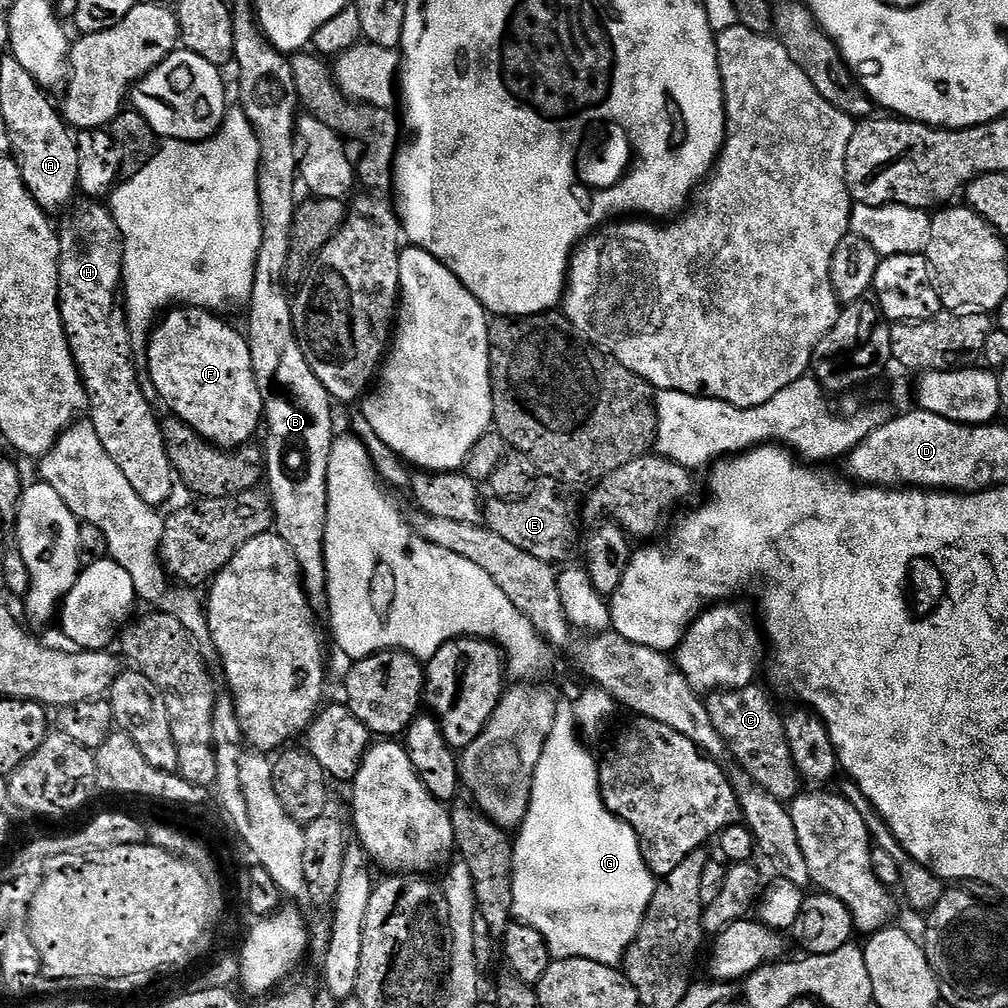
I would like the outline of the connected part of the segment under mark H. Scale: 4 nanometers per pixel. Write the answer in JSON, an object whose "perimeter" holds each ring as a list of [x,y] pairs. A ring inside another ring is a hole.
{"perimeter":[[[92,202],[85,212],[76,212],[64,224],[64,229],[59,229],[60,237],[60,317],[64,323],[64,333],[68,336],[68,345],[72,351],[72,357],[76,363],[76,371],[79,379],[82,381],[83,391],[88,394],[88,403],[90,405],[90,423],[94,426],[94,430],[98,434],[98,438],[102,442],[102,446],[106,450],[106,454],[110,454],[110,458],[114,458],[114,462],[118,466],[118,470],[122,470],[122,474],[126,474],[126,478],[130,481],[130,486],[134,486],[134,490],[142,498],[142,502],[146,502],[151,508],[159,509],[160,504],[164,504],[172,496],[172,487],[177,487],[178,480],[172,470],[172,463],[166,454],[166,442],[164,441],[164,430],[161,421],[156,421],[156,412],[148,405],[148,400],[144,397],[144,392],[140,389],[140,380],[136,377],[136,368],[132,365],[132,360],[128,355],[132,352],[134,341],[128,335],[128,321],[126,319],[125,309],[116,301],[116,291],[119,290],[120,284],[122,288],[122,241],[120,239],[120,231],[116,225],[116,219],[113,218],[111,211],[107,207],[104,208],[103,203]]]}

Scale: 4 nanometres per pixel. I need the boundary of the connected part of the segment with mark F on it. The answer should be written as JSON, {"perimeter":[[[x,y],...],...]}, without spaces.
{"perimeter":[[[173,307],[147,337],[148,376],[157,394],[172,407],[171,415],[175,419],[189,424],[203,440],[209,440],[217,448],[231,450],[247,445],[251,441],[248,439],[259,428],[261,431],[264,403],[262,394],[258,394],[258,382],[254,378],[254,366],[250,362],[250,346],[245,333],[241,329],[239,332],[231,328],[226,321],[211,314],[216,315],[204,308]]]}

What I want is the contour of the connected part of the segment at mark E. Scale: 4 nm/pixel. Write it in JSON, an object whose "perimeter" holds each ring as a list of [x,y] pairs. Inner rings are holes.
{"perimeter":[[[541,475],[537,479],[534,490],[524,500],[487,501],[482,512],[483,523],[494,534],[506,538],[518,546],[518,550],[526,550],[526,554],[534,554],[534,558],[542,558],[542,562],[556,566],[561,562],[568,562],[572,551],[577,551],[576,524],[572,521],[572,508],[560,497],[562,486],[554,478]],[[559,560],[564,560],[560,561]]]}

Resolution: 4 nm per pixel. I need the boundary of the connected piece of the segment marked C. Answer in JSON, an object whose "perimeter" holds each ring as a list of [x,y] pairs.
{"perimeter":[[[759,686],[709,692],[706,696],[710,722],[724,740],[727,751],[737,760],[745,776],[776,800],[791,802],[801,795],[802,781],[786,742],[784,717]]]}

